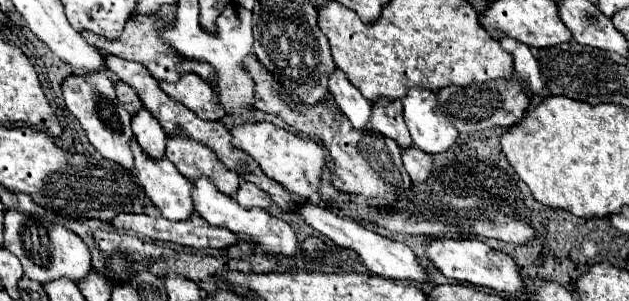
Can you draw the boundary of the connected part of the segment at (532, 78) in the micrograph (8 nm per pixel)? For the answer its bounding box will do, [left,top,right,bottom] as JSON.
[499,39,543,97]

